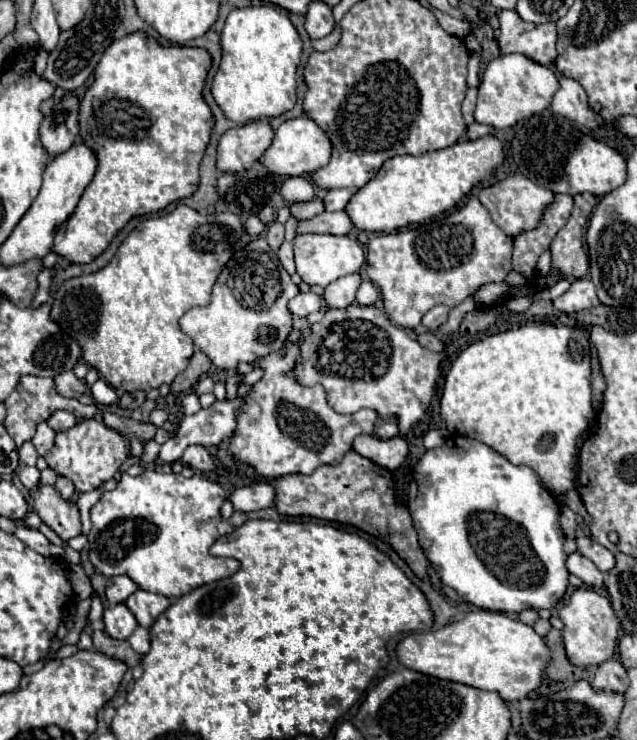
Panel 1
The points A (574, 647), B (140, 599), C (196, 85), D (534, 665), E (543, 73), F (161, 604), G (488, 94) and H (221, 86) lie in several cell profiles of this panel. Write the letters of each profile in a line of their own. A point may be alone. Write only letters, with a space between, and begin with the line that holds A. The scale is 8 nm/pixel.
A
B F
C
D
E G
H

